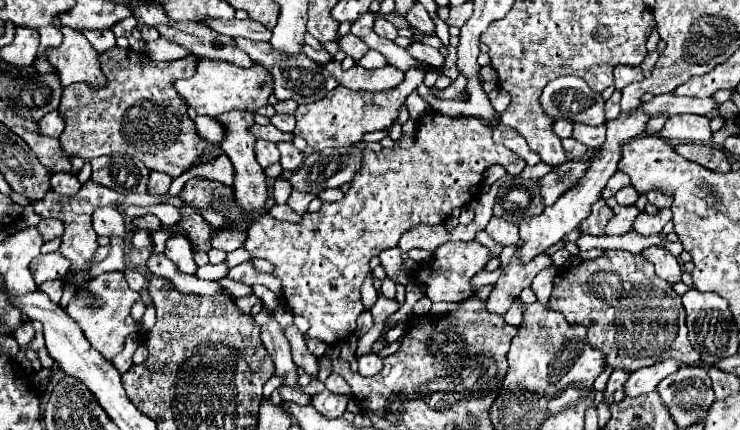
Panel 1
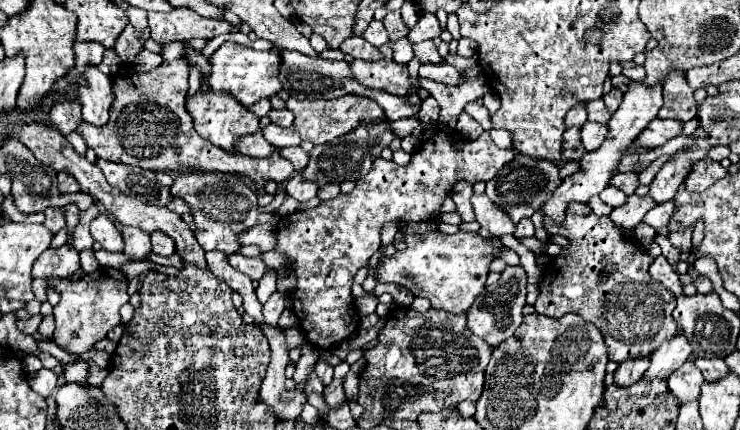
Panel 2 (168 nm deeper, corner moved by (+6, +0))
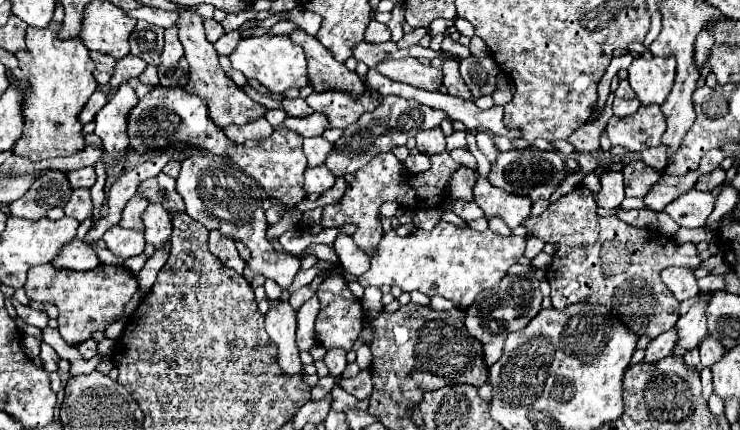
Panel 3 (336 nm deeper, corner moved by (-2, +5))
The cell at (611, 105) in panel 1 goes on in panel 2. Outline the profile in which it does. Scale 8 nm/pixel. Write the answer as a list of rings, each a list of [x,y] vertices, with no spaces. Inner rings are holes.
[[[613,88],[611,92],[607,92],[607,94],[603,96],[603,102],[605,102],[607,110],[615,112],[615,110],[619,108],[619,104],[621,104],[621,98],[623,98],[623,92],[621,92],[619,88]]]

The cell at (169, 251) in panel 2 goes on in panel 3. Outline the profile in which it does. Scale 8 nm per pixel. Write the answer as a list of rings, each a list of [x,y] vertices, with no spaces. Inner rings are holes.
[[[149,203],[145,213],[143,213],[143,223],[145,223],[145,241],[153,247],[167,245],[171,239],[171,219],[169,213],[155,203]]]

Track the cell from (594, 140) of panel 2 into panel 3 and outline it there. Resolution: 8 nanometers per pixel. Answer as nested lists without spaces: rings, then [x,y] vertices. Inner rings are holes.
[[[647,105],[647,107],[639,107],[639,111],[629,117],[613,117],[607,123],[605,131],[607,131],[607,137],[611,139],[613,147],[619,145],[619,147],[625,147],[633,153],[641,153],[643,149],[661,145],[661,137],[665,133],[665,117],[663,117],[659,105]]]

